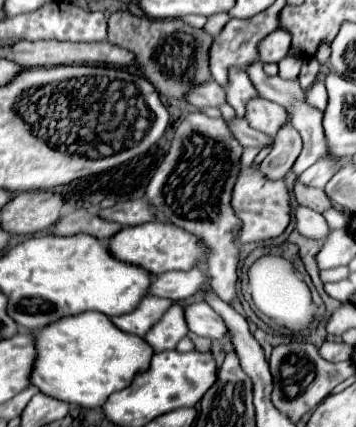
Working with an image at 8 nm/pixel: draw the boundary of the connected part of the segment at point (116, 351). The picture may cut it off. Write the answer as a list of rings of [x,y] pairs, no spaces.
[[[97,311],[73,315],[73,319],[61,319],[61,323],[37,331],[37,351],[33,385],[45,395],[85,409],[103,407],[109,395],[129,387],[139,373],[147,371],[153,357],[153,349],[143,337],[121,331]]]

